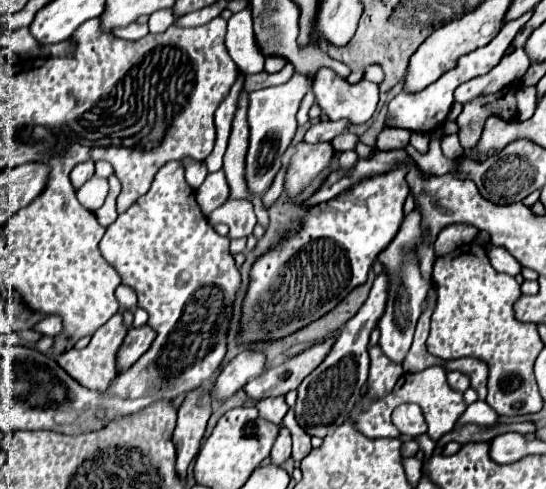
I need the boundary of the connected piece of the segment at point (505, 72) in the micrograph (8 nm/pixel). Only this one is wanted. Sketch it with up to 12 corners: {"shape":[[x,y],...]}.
{"shape":[[525,47],[489,73],[461,84],[454,101],[496,93],[525,75]]}

